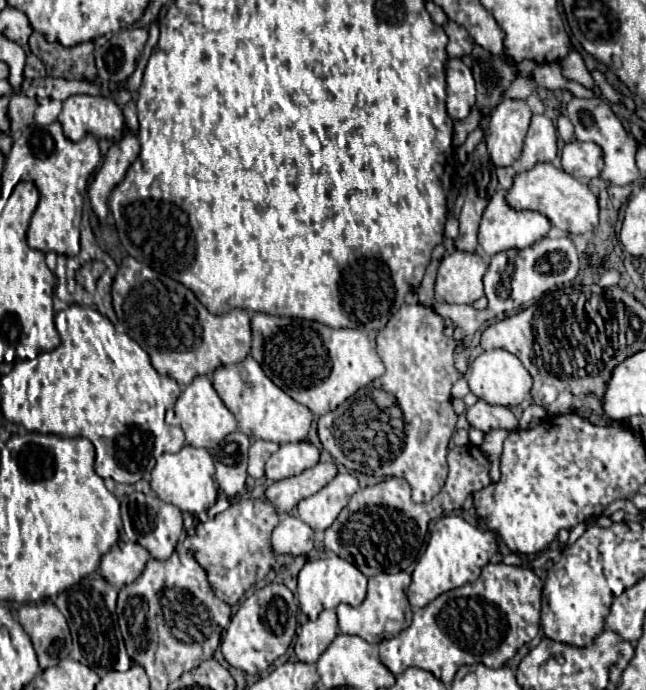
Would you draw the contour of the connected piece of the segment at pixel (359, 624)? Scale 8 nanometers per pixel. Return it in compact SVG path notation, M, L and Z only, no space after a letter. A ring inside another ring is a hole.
M407 571L401 573L383 573L375 575L369 579L369 591L365 601L359 607L351 607L341 603L337 607L337 617L339 617L339 629L341 633L347 635L359 635L367 643L379 643L383 639L395 637L399 631L407 629L411 625L411 605L407 599L407 587L411 583L411 575Z

